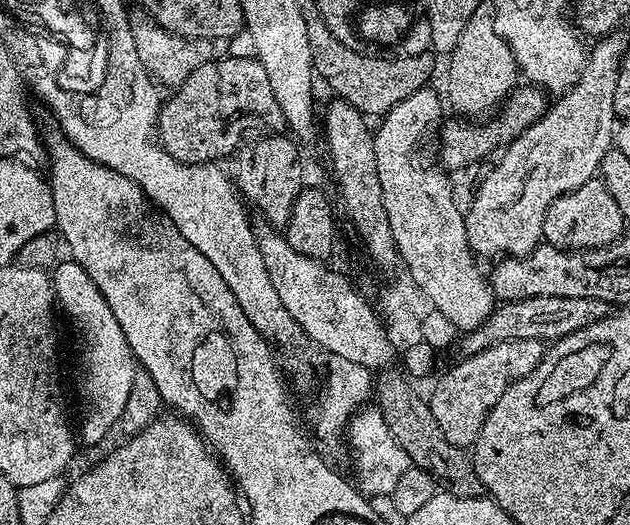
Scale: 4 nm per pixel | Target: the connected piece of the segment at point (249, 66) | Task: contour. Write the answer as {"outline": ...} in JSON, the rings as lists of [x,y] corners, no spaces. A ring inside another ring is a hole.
{"outline":[[[256,57],[250,59],[215,58],[209,63],[200,65],[173,92],[170,100],[161,104],[158,113],[158,129],[156,139],[164,148],[165,154],[181,163],[210,163],[222,161],[242,143],[242,138],[257,127],[266,127],[267,132],[274,133],[283,126],[282,110],[276,105],[276,93],[272,93],[272,85],[268,82],[268,73],[264,73],[264,65]]]}

